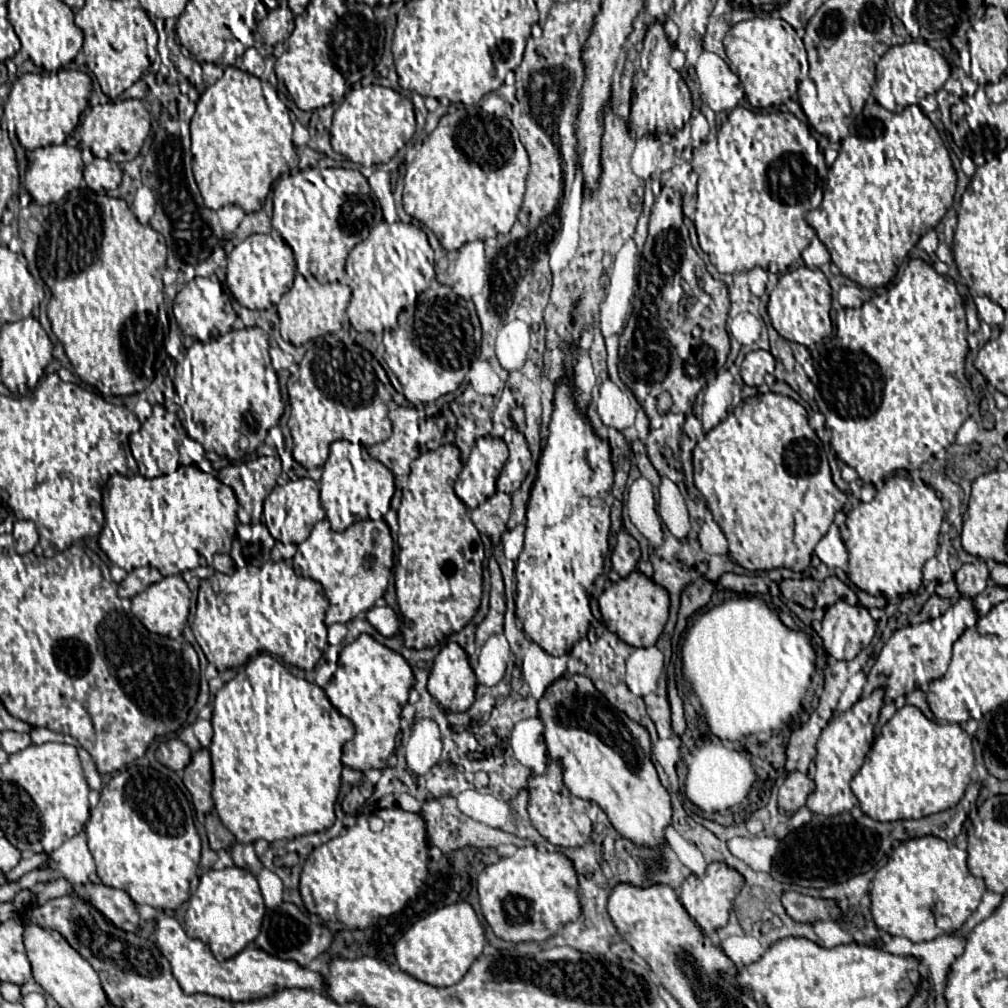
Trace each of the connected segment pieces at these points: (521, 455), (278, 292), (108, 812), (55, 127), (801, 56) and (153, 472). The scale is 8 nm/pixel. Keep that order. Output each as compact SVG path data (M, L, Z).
M509 427L505 431L503 441L509 447L509 459L497 479L497 491L513 495L527 477L527 471L531 467L531 453L527 449L525 437L515 427Z
M251 235L229 253L227 287L233 297L247 309L269 309L289 291L295 277L295 259L291 247L271 235Z
M131 765L119 771L101 791L99 807L91 815L85 827L89 851L97 865L97 875L109 887L123 889L139 905L151 905L155 909L173 911L189 899L191 879L196 877L201 857L201 839L193 823L191 803L167 775L153 767Z
M79 69L25 73L11 87L1 122L6 129L9 122L14 123L19 143L25 149L61 145L77 127L79 117L89 103L89 95L91 95L91 77Z
M769 14L735 23L723 37L723 49L727 57L724 60L741 79L745 97L753 107L785 103L797 92L799 82L809 74L803 40L787 22Z
M164 405L153 406L151 417L141 425L138 432L133 433L129 438L129 446L141 475L152 479L153 477L176 471L179 468L177 439L180 434L179 428L183 430L182 427L182 423L176 413L167 411Z

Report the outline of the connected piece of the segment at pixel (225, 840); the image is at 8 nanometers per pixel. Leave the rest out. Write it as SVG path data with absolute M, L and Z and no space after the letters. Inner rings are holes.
M213 811L205 817L205 829L210 847L214 851L228 850L235 841L234 836L225 830L227 828L221 825L221 821L217 819L217 815Z

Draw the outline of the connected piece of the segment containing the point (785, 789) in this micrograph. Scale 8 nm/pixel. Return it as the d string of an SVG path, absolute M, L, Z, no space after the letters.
M793 771L779 787L779 807L787 813L797 813L801 807L805 807L805 801L813 791L815 783L807 775Z

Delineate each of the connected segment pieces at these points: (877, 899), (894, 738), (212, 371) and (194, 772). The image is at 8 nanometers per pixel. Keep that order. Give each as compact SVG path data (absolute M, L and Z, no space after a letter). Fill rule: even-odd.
M929 835L901 843L887 865L875 873L869 893L871 915L877 927L889 935L905 937L913 943L933 941L941 937L941 929L935 925L937 915L949 915L953 929L959 929L975 913L985 891L985 881L967 869L967 853Z
M901 707L875 737L875 743L865 757L865 763L851 781L851 789L859 799L859 807L875 821L903 821L903 819L921 819L945 809L951 809L963 797L974 766L972 738L959 727L949 723L929 721L917 707Z
M261 327L241 329L241 333L237 333L231 343L227 335L209 343L195 341L186 350L181 366L183 375L173 379L173 384L177 395L185 400L183 426L187 435L199 442L206 451L213 449L219 457L243 459L245 455L253 453L265 441L267 431L279 423L285 404L281 399L277 373L271 364L269 337Z
M199 749L191 755L189 765L183 769L183 783L189 789L193 797L195 811L205 815L213 809L211 801L211 787L213 787L213 777L211 777L211 759L207 749Z

